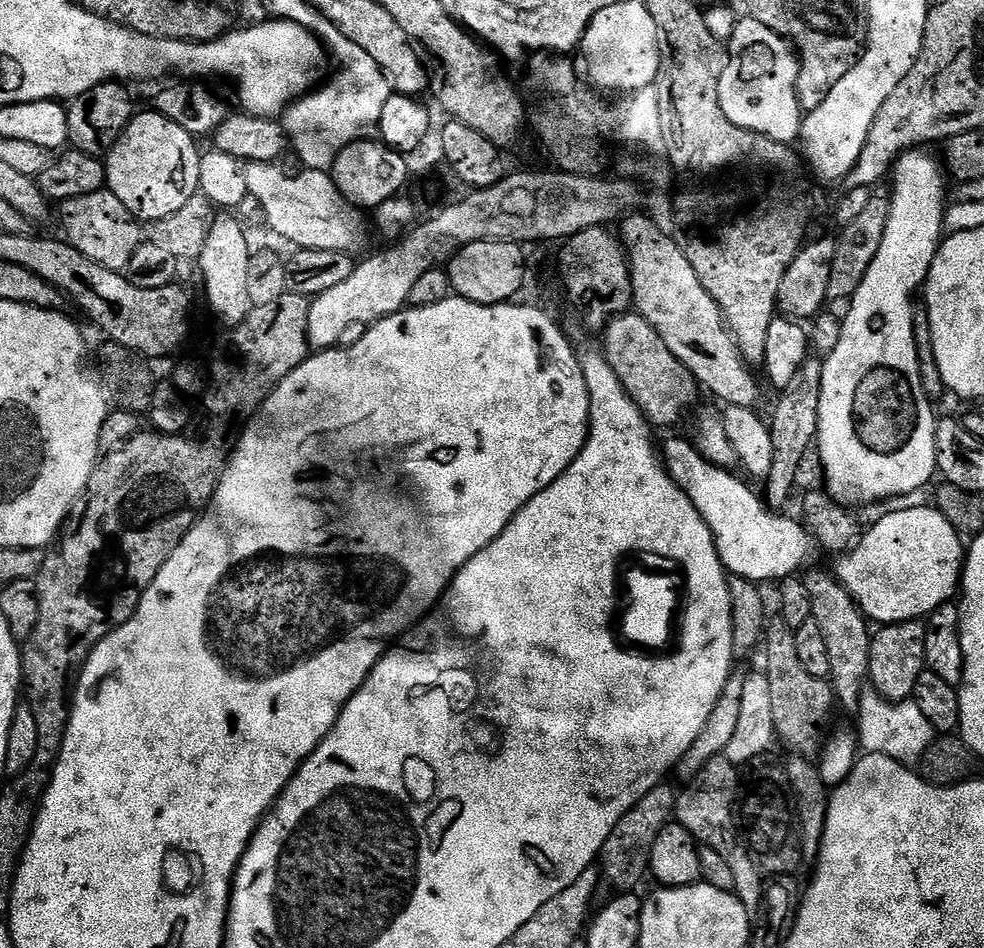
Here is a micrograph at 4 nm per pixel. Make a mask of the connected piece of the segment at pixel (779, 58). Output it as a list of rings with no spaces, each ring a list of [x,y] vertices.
[[[751,18],[737,19],[736,29],[727,45],[728,65],[720,79],[718,94],[722,110],[726,110],[726,118],[730,118],[734,126],[769,136],[779,144],[791,145],[799,137],[802,119],[800,100],[796,97],[796,76],[800,73],[800,65],[797,53],[788,49],[789,41],[784,41],[772,27],[771,23],[763,24]]]

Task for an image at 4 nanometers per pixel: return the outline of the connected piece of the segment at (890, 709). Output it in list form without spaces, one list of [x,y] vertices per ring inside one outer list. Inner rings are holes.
[[[865,690],[860,696],[858,719],[860,719],[859,747],[873,756],[885,756],[897,760],[902,765],[912,766],[933,747],[934,730],[930,722],[926,722],[926,714],[922,714],[922,710],[918,710],[914,702],[893,702],[885,700],[875,690]]]

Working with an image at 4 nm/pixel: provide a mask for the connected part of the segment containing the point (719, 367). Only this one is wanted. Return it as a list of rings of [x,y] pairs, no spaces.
[[[636,215],[623,217],[619,225],[621,228],[618,228],[618,235],[628,253],[628,268],[632,272],[632,303],[635,311],[642,318],[646,318],[646,322],[650,322],[654,330],[658,330],[658,338],[666,342],[666,350],[670,350],[670,354],[674,354],[674,358],[678,358],[678,362],[682,362],[682,366],[690,370],[703,391],[705,388],[706,391],[713,392],[724,406],[733,404],[756,408],[760,384],[752,373],[755,371],[742,358],[718,302],[714,302],[714,298],[706,294],[702,282],[698,282],[698,274],[694,274],[694,266],[690,266],[679,243],[669,233],[662,231],[647,215]]]

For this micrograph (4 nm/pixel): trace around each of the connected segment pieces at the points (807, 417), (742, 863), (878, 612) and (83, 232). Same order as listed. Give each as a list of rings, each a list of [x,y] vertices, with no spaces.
[[[810,358],[798,370],[798,374],[786,386],[779,391],[776,400],[776,409],[770,416],[770,427],[772,430],[772,441],[774,442],[774,463],[770,465],[768,479],[763,481],[763,499],[767,507],[772,510],[784,510],[788,504],[788,499],[792,496],[792,491],[796,488],[796,471],[804,464],[804,455],[808,452],[808,447],[813,447],[816,431],[818,430],[818,418],[820,417],[820,407],[822,406],[822,370],[824,360],[820,358]]]
[[[726,758],[711,760],[700,771],[698,779],[691,785],[693,788],[689,792],[679,793],[675,819],[683,828],[690,830],[697,844],[713,848],[718,850],[718,854],[722,854],[722,859],[730,865],[736,879],[734,894],[743,902],[749,913],[756,914],[764,902],[766,880],[759,866],[752,861],[751,851],[742,843],[742,836],[738,831],[736,787],[740,784],[740,776],[736,772],[739,772],[737,765]]]
[[[935,506],[900,508],[886,513],[861,540],[859,537],[855,541],[851,551],[839,557],[840,565],[834,568],[834,575],[865,617],[883,626],[926,618],[938,606],[949,603],[957,595],[965,559],[965,541]]]
[[[101,190],[82,198],[65,200],[59,208],[60,220],[64,223],[63,235],[69,244],[90,258],[90,262],[98,262],[98,266],[111,272],[127,273],[130,258],[134,258],[142,243],[142,224],[130,210],[126,210],[126,206],[122,206],[122,202],[118,202],[114,193]]]

